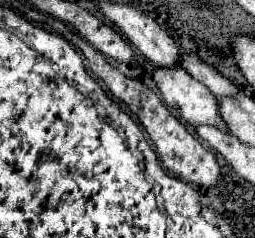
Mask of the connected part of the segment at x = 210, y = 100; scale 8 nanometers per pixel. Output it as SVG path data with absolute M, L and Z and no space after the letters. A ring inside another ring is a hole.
M157 67L153 81L161 91L165 105L175 109L189 125L219 125L227 131L217 111L217 97L211 95L199 81L195 81L181 67Z

